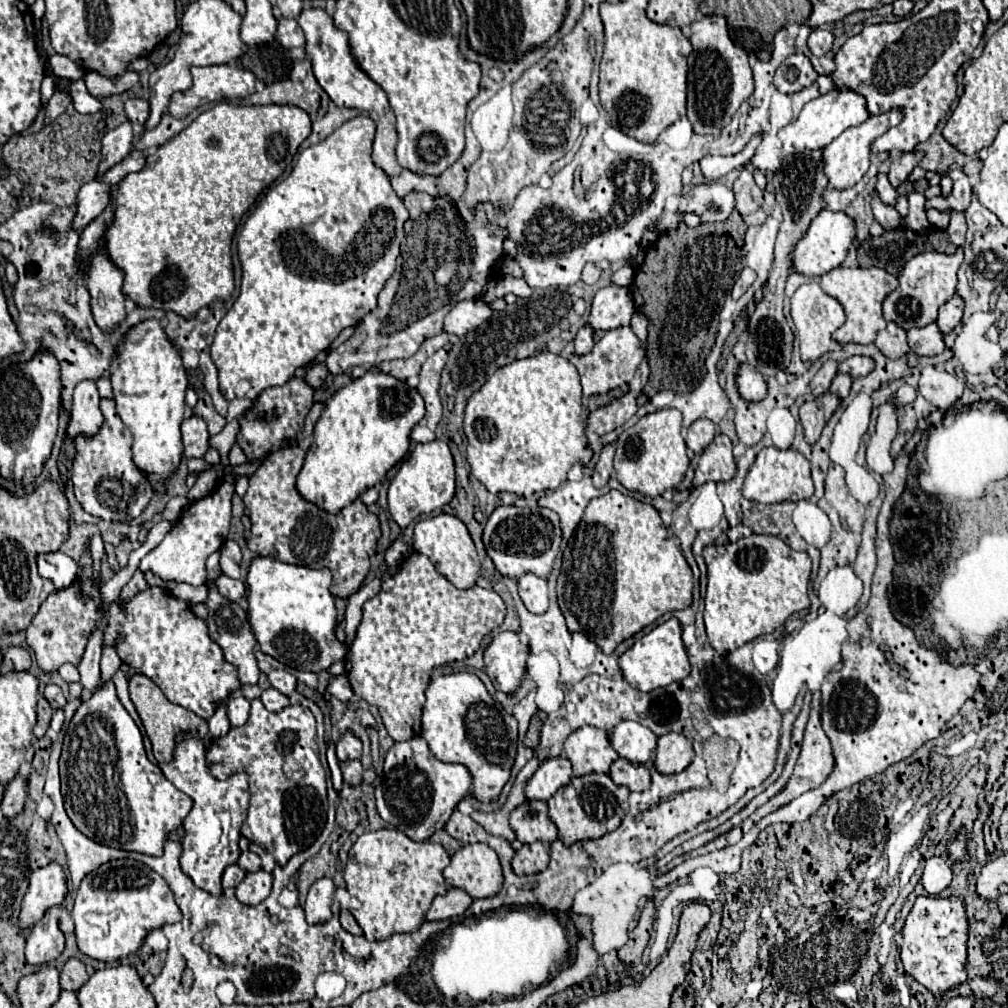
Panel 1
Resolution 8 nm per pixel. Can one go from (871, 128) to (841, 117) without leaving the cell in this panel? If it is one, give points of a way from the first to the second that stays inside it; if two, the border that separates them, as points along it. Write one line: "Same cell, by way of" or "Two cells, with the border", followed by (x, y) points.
Two cells, with the border (822, 150), (834, 139), (837, 139), (848, 127), (860, 125), (860, 123), (864, 123), (871, 116)

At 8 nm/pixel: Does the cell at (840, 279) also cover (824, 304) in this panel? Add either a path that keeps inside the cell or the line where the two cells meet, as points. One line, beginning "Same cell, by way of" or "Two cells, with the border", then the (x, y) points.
Two cells, with the border (818, 279), (820, 287), (828, 295), (837, 299), (846, 310), (846, 322), (839, 329), (836, 329), (836, 332), (833, 334), (833, 338), (843, 346)

